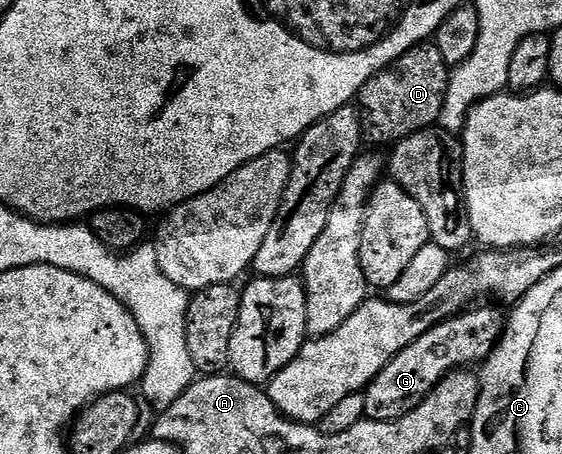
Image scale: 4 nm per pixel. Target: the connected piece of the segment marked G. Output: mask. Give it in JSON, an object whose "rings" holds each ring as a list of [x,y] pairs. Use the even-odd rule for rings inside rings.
{"rings":[[[473,306],[441,321],[427,334],[415,338],[369,383],[365,389],[365,414],[370,420],[397,420],[403,414],[415,410],[427,394],[448,372],[468,369],[480,365],[492,354],[493,347],[505,331],[506,317],[497,308]]]}

